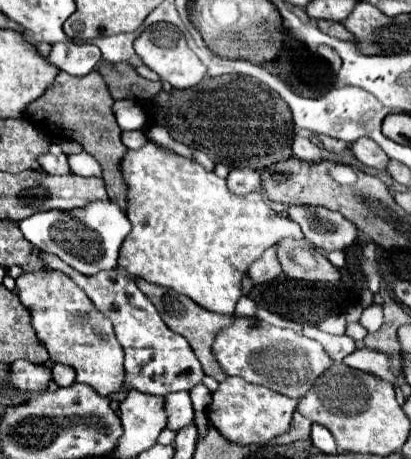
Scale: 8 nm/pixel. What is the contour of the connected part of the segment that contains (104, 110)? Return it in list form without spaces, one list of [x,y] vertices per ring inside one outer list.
[[[93,70],[87,76],[71,76],[67,72],[59,72],[55,84],[51,84],[41,98],[37,98],[27,108],[31,120],[41,126],[43,132],[53,132],[57,140],[75,140],[103,166],[103,180],[107,186],[109,198],[121,208],[127,210],[127,184],[121,176],[119,164],[127,152],[121,144],[121,130],[113,120],[113,98],[107,90],[103,76]]]

